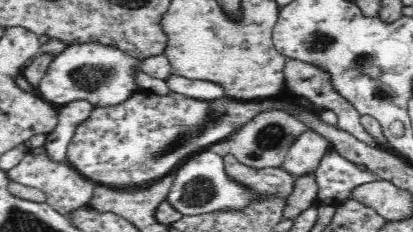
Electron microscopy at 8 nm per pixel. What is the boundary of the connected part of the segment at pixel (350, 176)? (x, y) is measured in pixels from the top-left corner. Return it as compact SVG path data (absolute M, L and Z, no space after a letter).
M333 148L323 155L323 159L314 171L314 176L318 190L313 205L317 208L351 198L353 189L363 183L379 181L379 177L375 177L372 171L361 170Z

